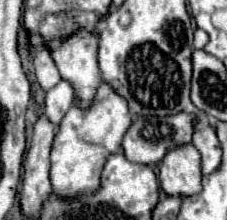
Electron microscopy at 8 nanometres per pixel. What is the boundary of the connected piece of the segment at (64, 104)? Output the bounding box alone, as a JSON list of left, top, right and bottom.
[44,80,72,128]

